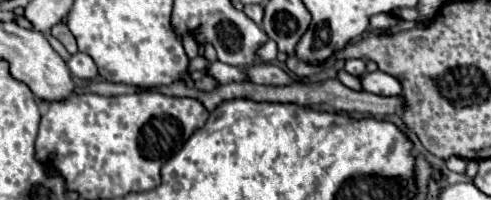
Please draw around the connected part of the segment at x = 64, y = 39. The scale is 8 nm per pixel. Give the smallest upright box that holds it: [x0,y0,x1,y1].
[51,22,77,54]

